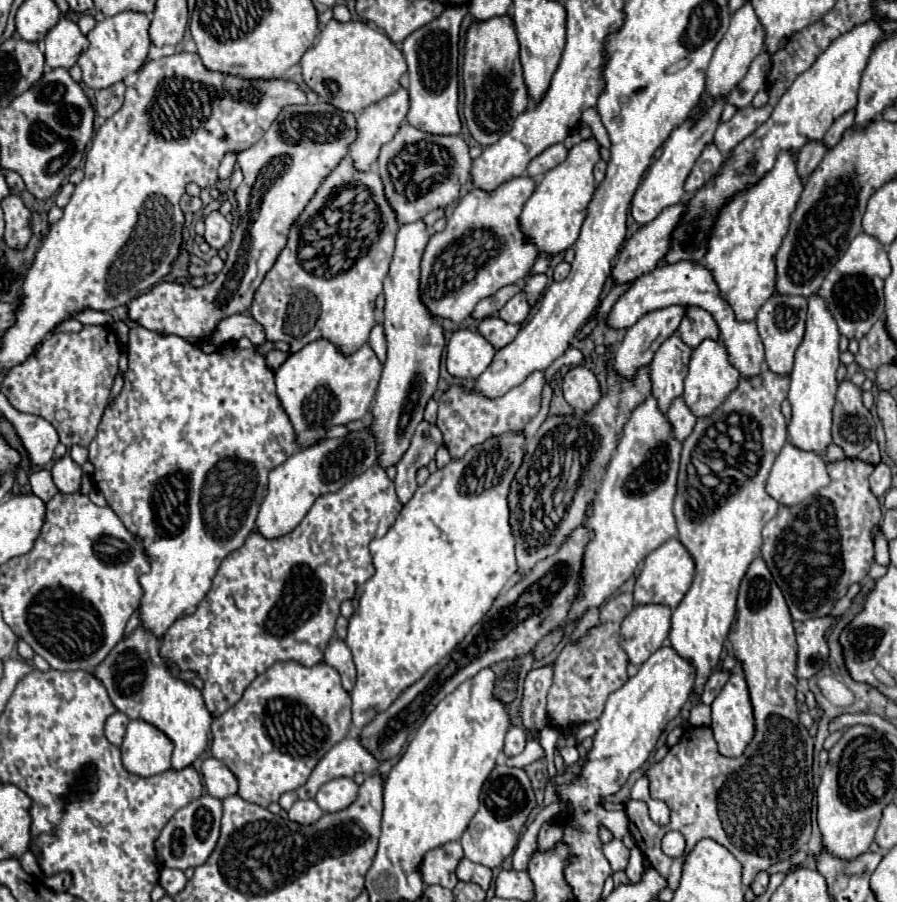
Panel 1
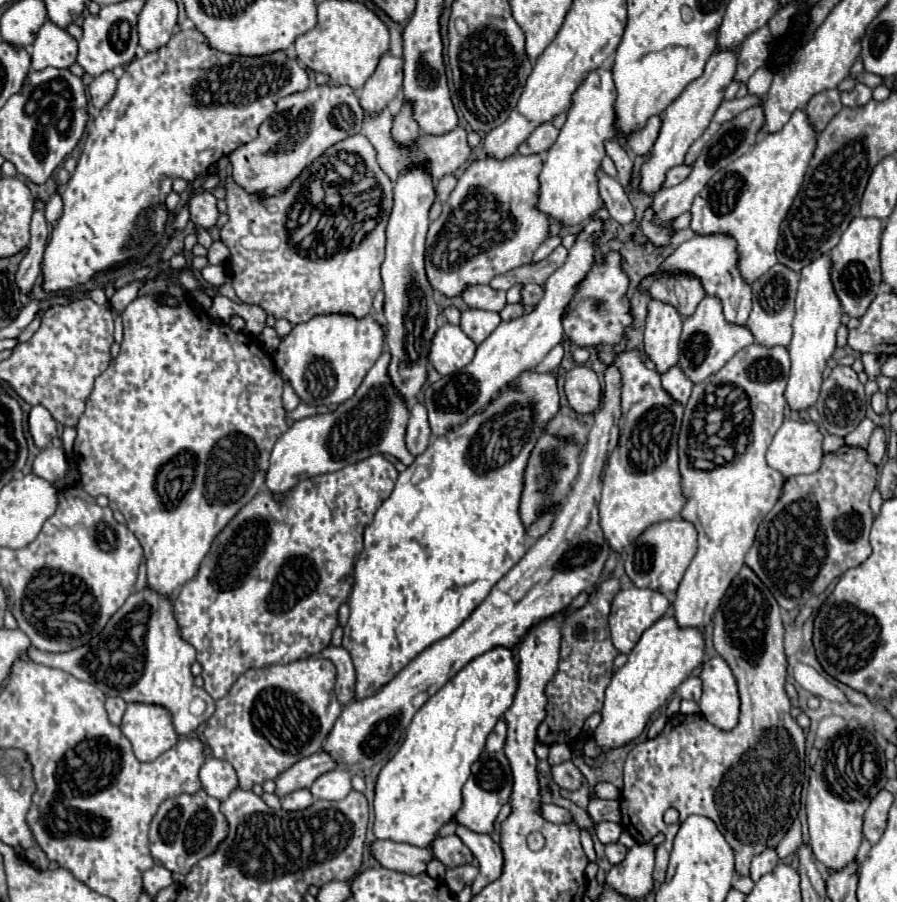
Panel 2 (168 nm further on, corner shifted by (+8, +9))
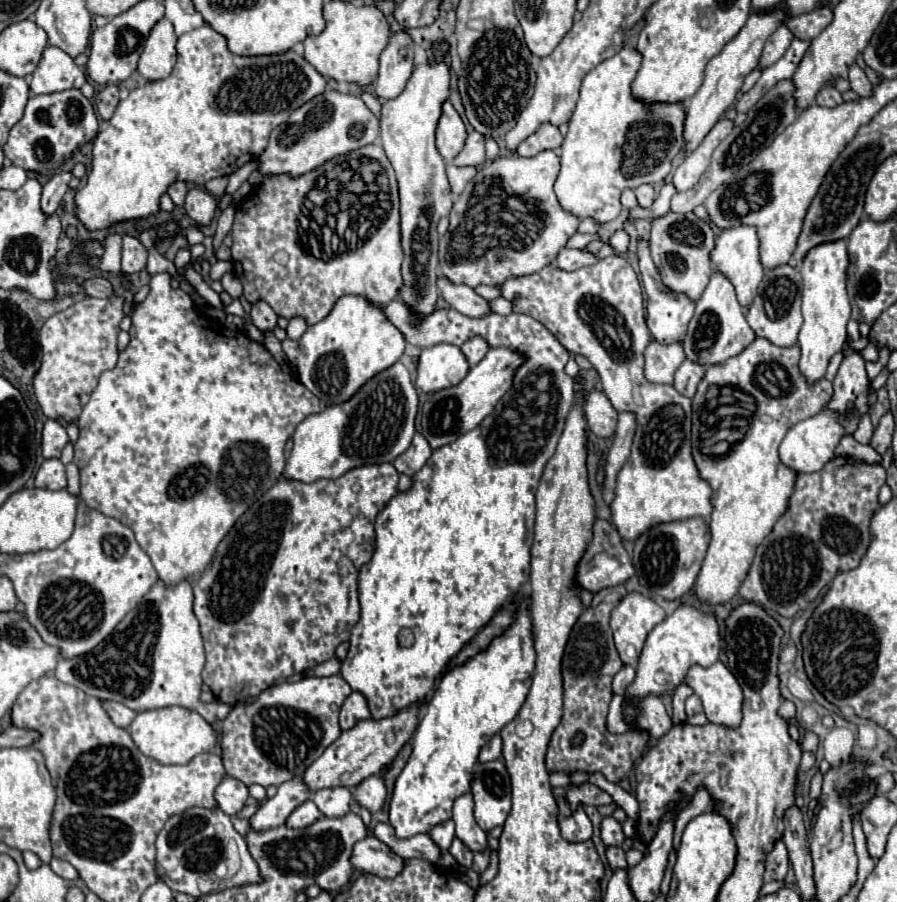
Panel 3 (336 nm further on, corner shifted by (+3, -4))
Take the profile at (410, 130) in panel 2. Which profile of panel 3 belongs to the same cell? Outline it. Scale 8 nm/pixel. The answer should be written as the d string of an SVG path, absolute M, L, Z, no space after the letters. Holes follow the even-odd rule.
M437 44L437 58L439 62L435 66L423 64L417 66L405 86L405 90L395 98L383 104L383 114L381 114L381 142L385 148L385 154L397 174L399 182L399 198L401 198L401 248L403 248L403 264L401 264L401 274L403 274L403 286L399 290L401 302L405 302L411 310L411 314L423 314L429 316L437 308L437 298L439 298L439 288L437 288L437 276L439 276L439 264L437 264L437 222L441 216L447 216L451 206L453 206L453 194L447 182L445 174L445 160L435 148L435 128L437 128L437 118L441 116L441 104L449 96L449 68L441 62L441 54L445 52L445 44Z

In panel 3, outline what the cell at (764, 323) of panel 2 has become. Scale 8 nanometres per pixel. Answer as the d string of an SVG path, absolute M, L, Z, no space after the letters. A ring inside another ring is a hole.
M779 266L777 270L767 270L761 284L759 294L753 300L749 312L745 314L749 326L759 338L773 342L775 346L789 348L797 344L797 334L803 324L801 316L801 272L791 266Z

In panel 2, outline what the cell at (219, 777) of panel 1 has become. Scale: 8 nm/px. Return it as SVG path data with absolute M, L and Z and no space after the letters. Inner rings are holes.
M210 757L202 765L200 781L202 781L202 789L218 801L226 801L228 795L238 787L238 777L234 767L228 761L216 757Z

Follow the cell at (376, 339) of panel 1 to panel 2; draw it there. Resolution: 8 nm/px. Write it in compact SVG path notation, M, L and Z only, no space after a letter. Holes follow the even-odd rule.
M388 349L380 355L374 367L366 373L362 385L352 399L340 403L330 413L318 413L312 417L298 419L290 429L276 441L270 455L270 469L266 475L266 487L284 497L288 489L296 483L316 477L320 473L340 471L346 465L362 461L376 453L390 453L404 465L410 465L414 457L404 445L404 433L408 423L408 403L392 389L392 379L388 377Z

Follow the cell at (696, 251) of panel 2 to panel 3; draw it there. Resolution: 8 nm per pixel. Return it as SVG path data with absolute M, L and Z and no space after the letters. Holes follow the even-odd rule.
M737 226L733 230L723 230L717 238L715 238L715 246L709 252L713 270L723 274L735 288L737 300L743 306L743 310L749 310L753 298L757 296L757 286L763 278L763 268L759 262L759 254L757 254L757 232L751 226Z

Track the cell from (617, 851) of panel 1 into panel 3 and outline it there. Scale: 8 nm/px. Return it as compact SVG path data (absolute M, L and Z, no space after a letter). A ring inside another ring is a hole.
M605 816L603 824L601 824L601 838L603 838L605 846L621 846L625 840L621 824L615 818Z

